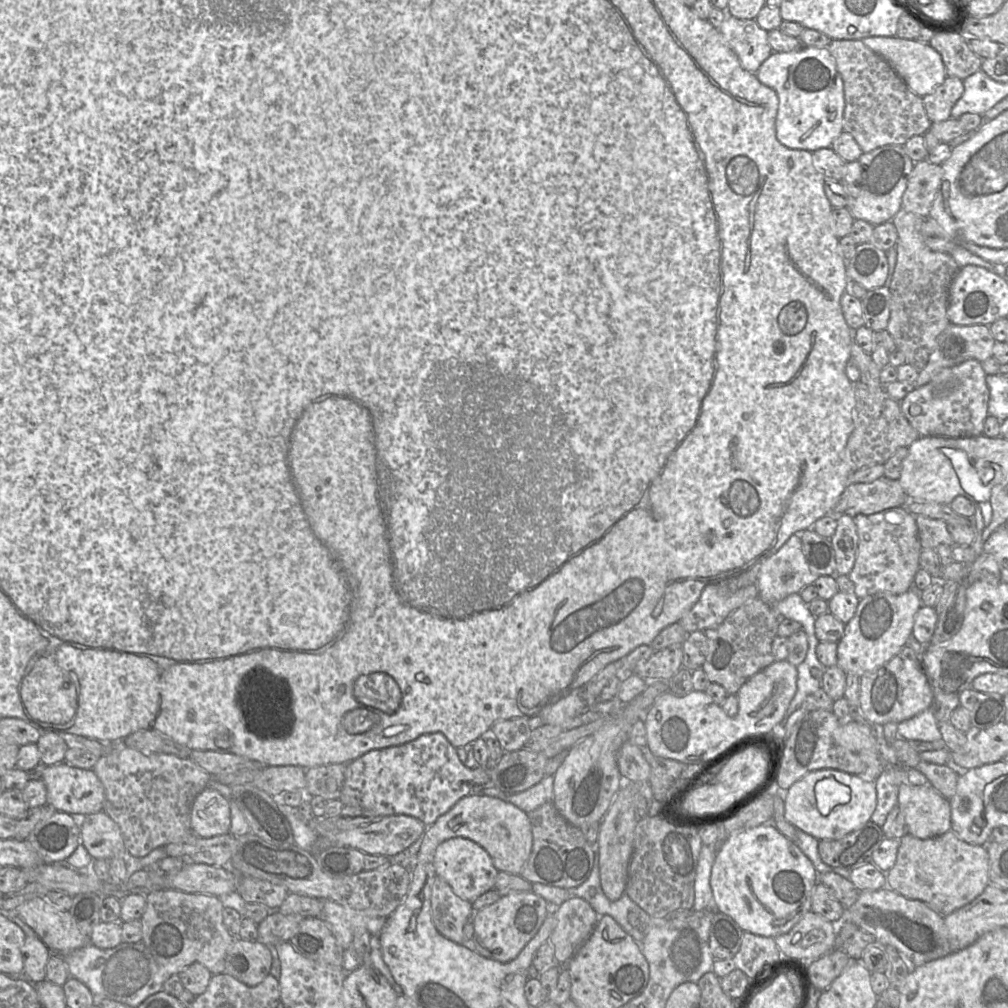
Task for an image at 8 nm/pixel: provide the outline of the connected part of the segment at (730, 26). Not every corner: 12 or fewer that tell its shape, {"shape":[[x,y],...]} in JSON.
{"shape":[[727,15],[718,29],[742,67],[773,52],[755,19]]}

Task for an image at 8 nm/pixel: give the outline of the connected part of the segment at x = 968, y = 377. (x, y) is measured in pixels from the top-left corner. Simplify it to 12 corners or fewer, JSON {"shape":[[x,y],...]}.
{"shape":[[977,359],[900,401],[920,436],[983,434],[989,387]]}

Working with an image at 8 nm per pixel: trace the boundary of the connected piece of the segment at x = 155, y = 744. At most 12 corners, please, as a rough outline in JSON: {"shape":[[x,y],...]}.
{"shape":[[138,730],[122,744],[147,754],[188,758],[190,748],[153,730]]}

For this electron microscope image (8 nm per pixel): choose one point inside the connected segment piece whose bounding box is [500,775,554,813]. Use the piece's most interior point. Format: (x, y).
(542, 792)

